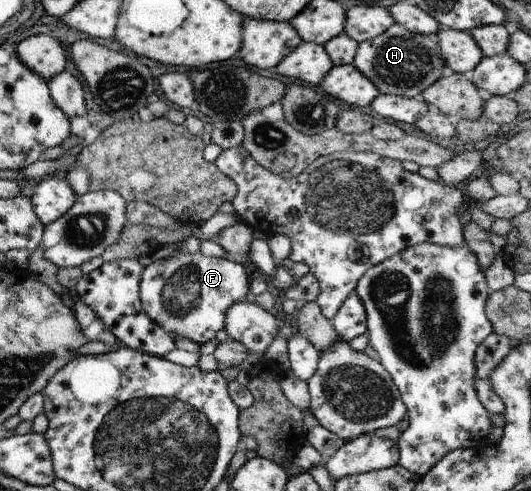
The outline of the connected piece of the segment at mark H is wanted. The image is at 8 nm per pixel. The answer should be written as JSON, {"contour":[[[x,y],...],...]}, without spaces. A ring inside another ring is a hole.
{"contour":[[[397,23],[373,40],[359,43],[352,65],[371,79],[383,94],[407,98],[421,97],[422,92],[433,86],[439,78],[453,74],[443,59],[438,35],[415,34]]]}

